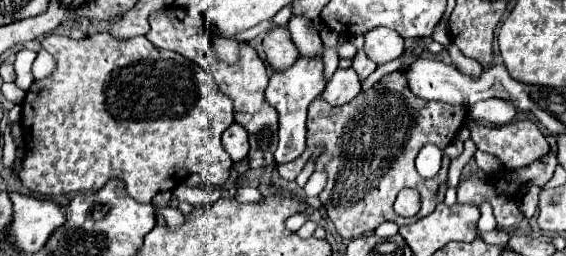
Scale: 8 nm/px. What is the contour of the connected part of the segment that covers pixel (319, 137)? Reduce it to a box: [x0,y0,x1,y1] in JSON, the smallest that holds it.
[277,71,467,239]

